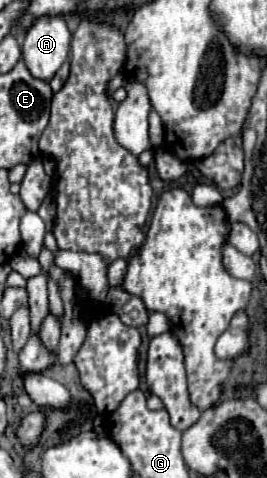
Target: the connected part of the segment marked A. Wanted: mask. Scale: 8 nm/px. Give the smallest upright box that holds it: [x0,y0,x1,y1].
[22,17,70,81]

